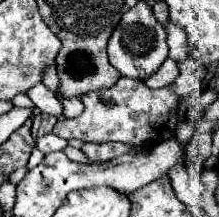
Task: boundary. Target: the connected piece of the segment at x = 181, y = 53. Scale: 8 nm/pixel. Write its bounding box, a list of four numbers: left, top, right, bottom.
[165,20,191,62]

